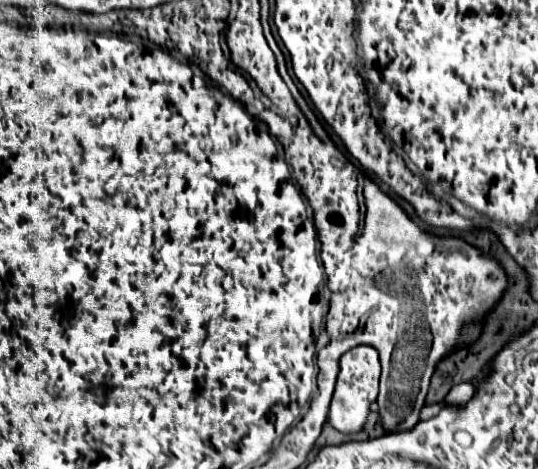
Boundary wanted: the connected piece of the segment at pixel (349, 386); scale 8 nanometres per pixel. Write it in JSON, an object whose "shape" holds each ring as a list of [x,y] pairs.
{"shape":[[[362,345],[346,351],[340,357],[340,373],[330,405],[330,415],[328,415],[328,421],[334,429],[342,433],[356,433],[364,427],[370,411],[370,403],[376,401],[378,397],[378,379],[380,379],[380,361],[376,349]]]}

